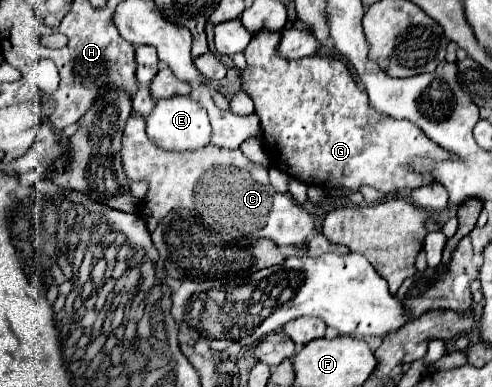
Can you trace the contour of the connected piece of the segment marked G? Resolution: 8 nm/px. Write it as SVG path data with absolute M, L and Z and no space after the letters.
M263 30L255 34L243 52L247 58L247 70L241 72L245 78L243 90L255 102L255 114L261 120L265 152L275 168L281 168L283 172L295 176L297 180L309 186L319 186L325 190L331 188L357 190L359 186L367 184L381 192L389 192L415 186L419 188L431 182L429 176L413 174L411 170L407 170L407 162L413 156L425 156L433 160L451 158L447 150L441 150L437 144L433 144L413 122L393 120L389 116L375 112L367 100L365 90L359 90L355 86L351 74L347 72L341 60L327 56L311 56L299 60L281 58L277 56L279 38L281 32Z

